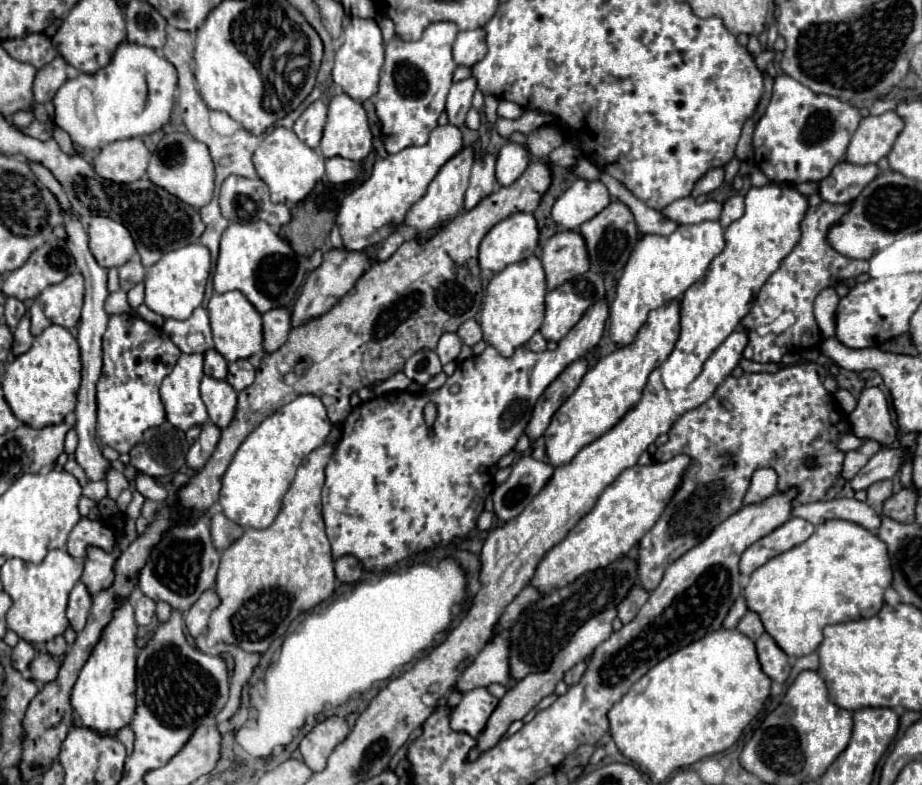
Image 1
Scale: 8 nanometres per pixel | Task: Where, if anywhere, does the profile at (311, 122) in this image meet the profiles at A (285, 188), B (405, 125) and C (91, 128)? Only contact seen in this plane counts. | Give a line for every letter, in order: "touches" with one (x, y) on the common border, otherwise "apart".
A: touches (301, 140)
B: apart
C: apart

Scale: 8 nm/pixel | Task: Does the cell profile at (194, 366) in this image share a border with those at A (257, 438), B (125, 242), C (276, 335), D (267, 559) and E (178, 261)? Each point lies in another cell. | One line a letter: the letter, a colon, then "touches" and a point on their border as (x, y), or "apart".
A: apart
B: apart
C: apart
D: apart
E: apart

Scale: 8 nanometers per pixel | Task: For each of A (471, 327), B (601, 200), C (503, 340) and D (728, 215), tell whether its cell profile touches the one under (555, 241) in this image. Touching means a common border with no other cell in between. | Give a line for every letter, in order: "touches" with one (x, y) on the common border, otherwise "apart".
A: apart
B: touches (568, 229)
C: touches (543, 271)
D: apart

